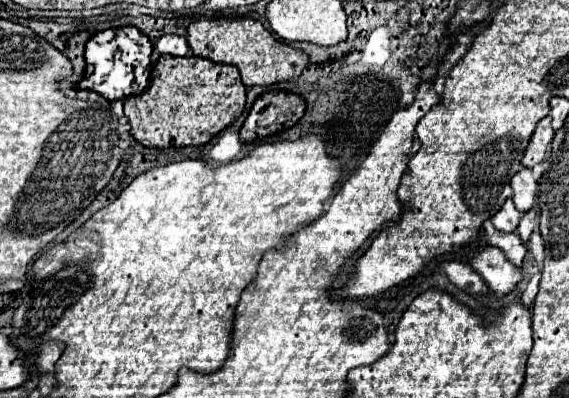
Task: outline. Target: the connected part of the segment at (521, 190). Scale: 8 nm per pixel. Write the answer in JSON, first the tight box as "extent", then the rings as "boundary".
{"extent":[510,166,536,214],"boundary":[[[522,166],[510,180],[510,186],[514,190],[512,200],[514,206],[520,214],[526,214],[526,210],[530,210],[534,206],[534,198],[536,198],[536,180],[532,176],[532,170]]]}

